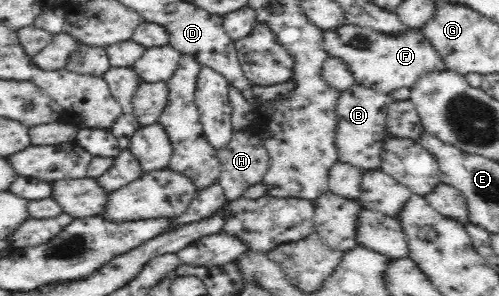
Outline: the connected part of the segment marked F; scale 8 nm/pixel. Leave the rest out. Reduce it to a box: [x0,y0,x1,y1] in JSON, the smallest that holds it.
[321,23,445,94]

